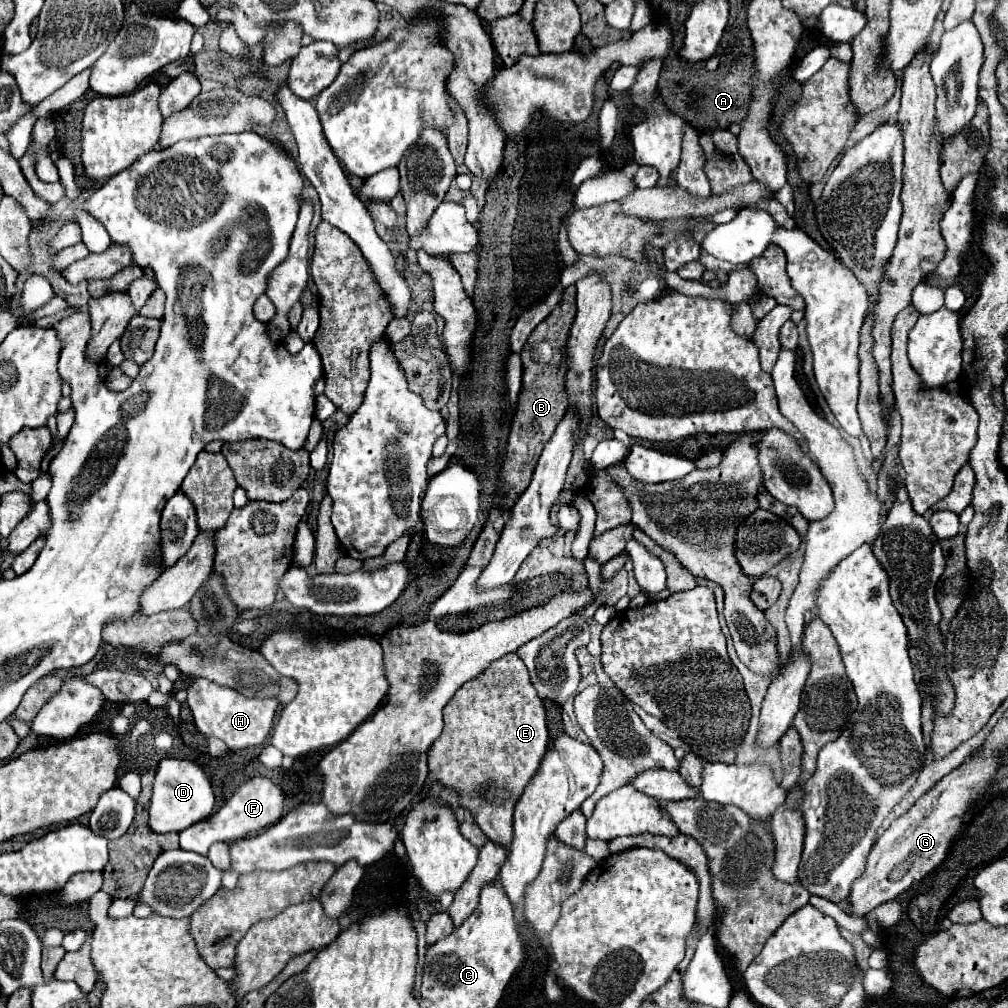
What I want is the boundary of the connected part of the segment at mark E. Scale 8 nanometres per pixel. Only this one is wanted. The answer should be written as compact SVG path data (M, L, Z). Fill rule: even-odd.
M513 652L497 662L491 662L477 678L465 682L443 710L445 730L429 750L429 780L435 780L459 794L459 804L467 808L485 836L501 846L509 846L513 838L513 808L523 788L541 764L547 750L547 714L543 700L529 682L529 672L523 660Z

